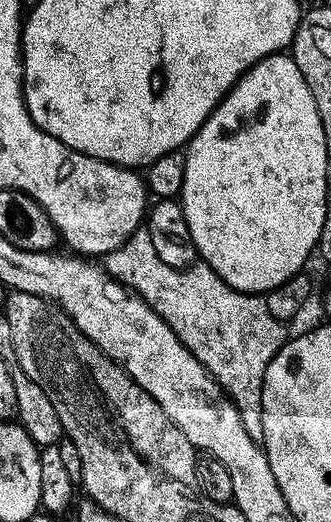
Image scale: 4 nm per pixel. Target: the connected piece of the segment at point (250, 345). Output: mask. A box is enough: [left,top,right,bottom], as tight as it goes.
[103,228,291,442]

